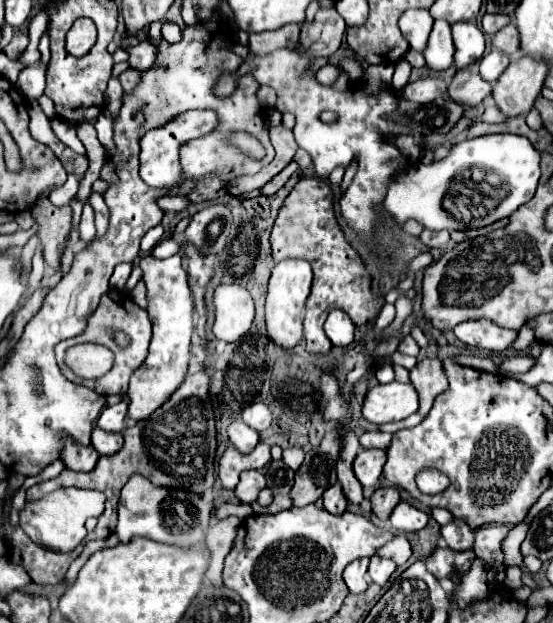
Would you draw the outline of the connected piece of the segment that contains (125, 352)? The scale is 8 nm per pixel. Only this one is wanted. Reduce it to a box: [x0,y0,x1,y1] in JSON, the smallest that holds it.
[56,289,152,395]

